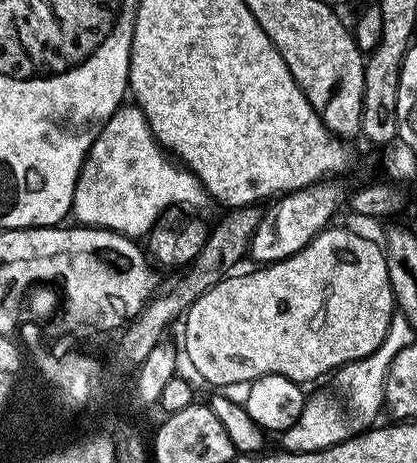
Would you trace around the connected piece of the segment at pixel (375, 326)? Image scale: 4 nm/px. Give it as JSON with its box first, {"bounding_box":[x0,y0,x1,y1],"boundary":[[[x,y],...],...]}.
{"bounding_box":[184,228,396,388],"boundary":[[[327,228],[314,235],[309,244],[300,252],[296,252],[279,262],[262,264],[254,269],[258,270],[252,271],[251,274],[238,274],[235,278],[231,278],[232,276],[222,278],[215,286],[196,299],[184,315],[186,358],[194,365],[195,372],[204,381],[211,382],[214,388],[230,388],[226,386],[234,386],[237,382],[249,384],[257,378],[263,378],[266,374],[279,374],[285,378],[291,378],[296,383],[307,384],[306,382],[312,381],[313,378],[324,377],[329,370],[338,370],[341,366],[342,369],[349,367],[350,363],[360,360],[364,356],[376,352],[376,348],[380,348],[396,313],[394,293],[388,280],[386,255],[381,245],[373,243],[372,240],[364,240],[363,237],[356,236],[355,232],[350,232],[345,228],[339,228],[339,230]]]}

